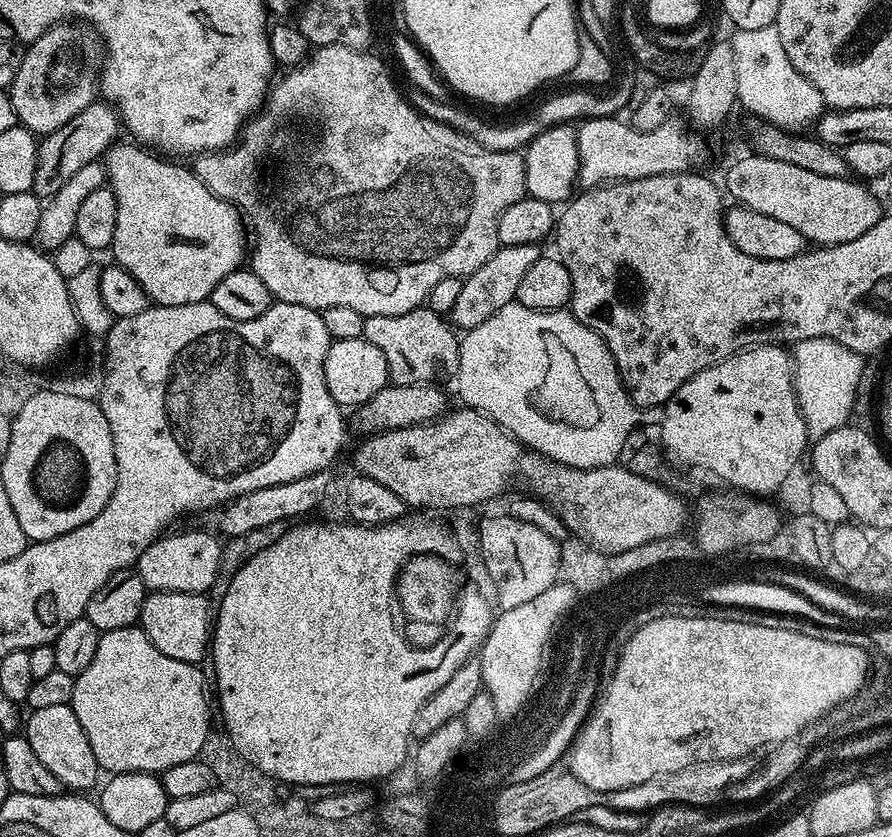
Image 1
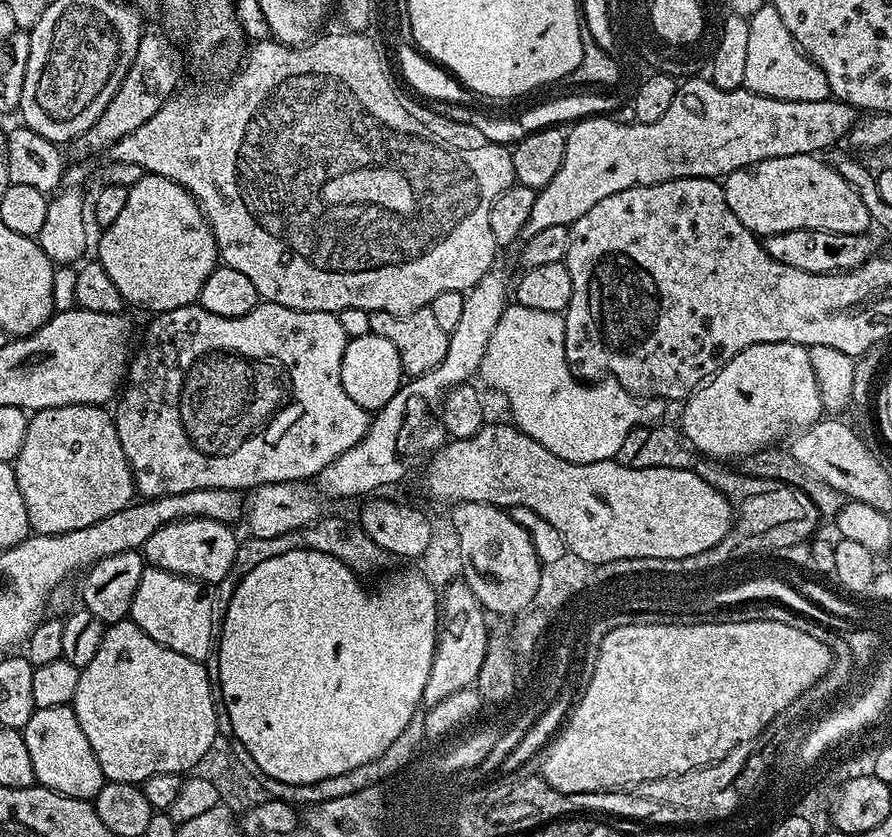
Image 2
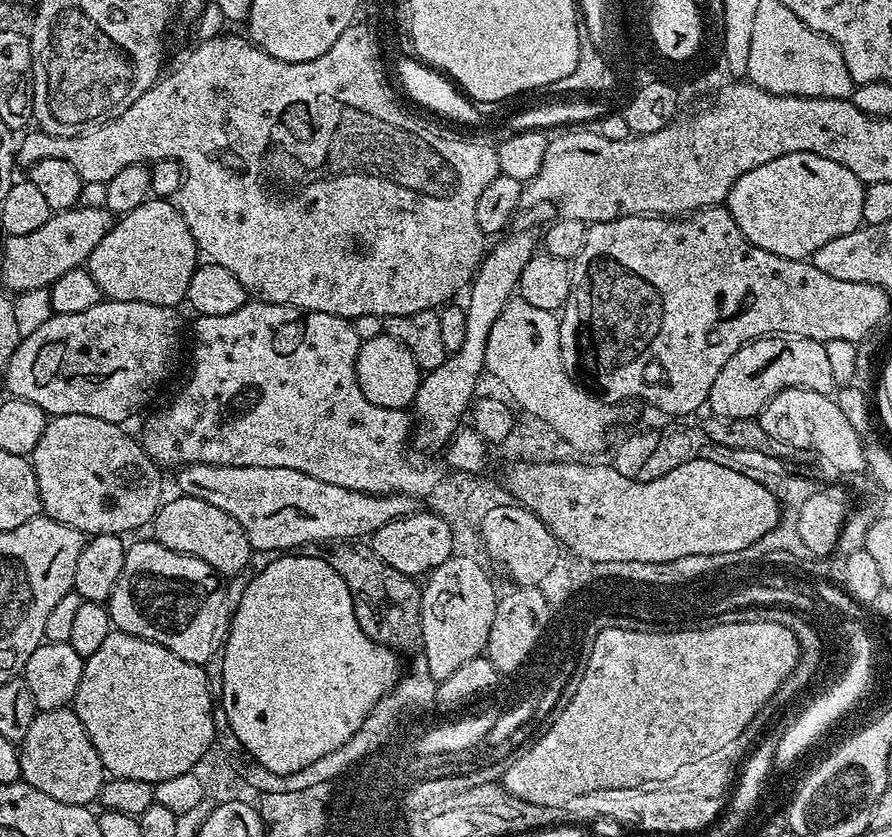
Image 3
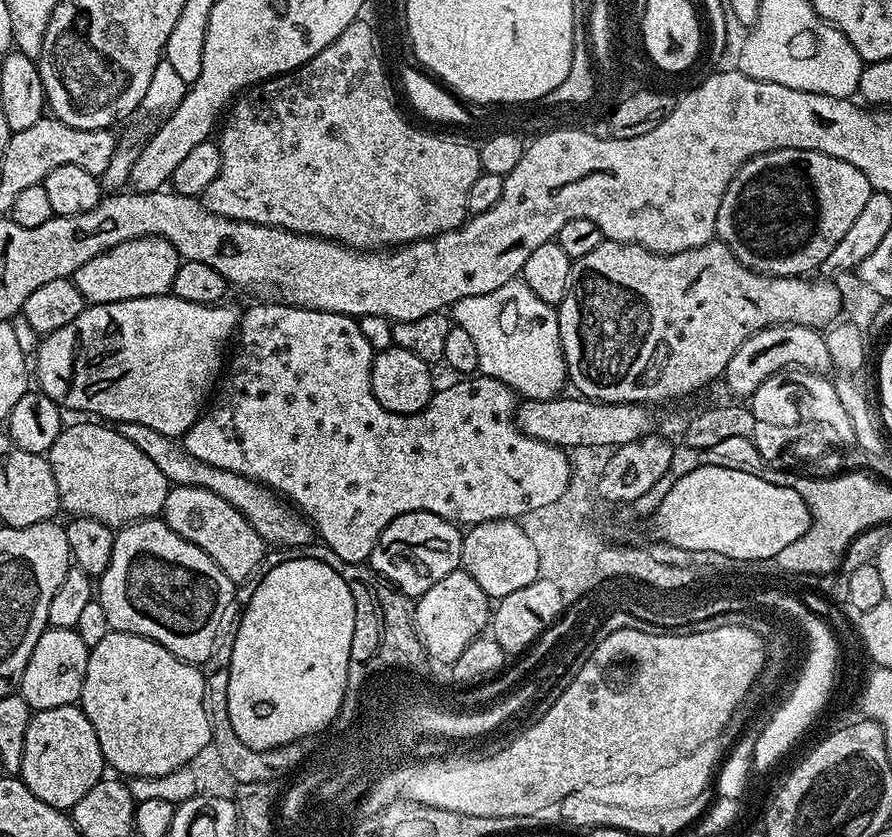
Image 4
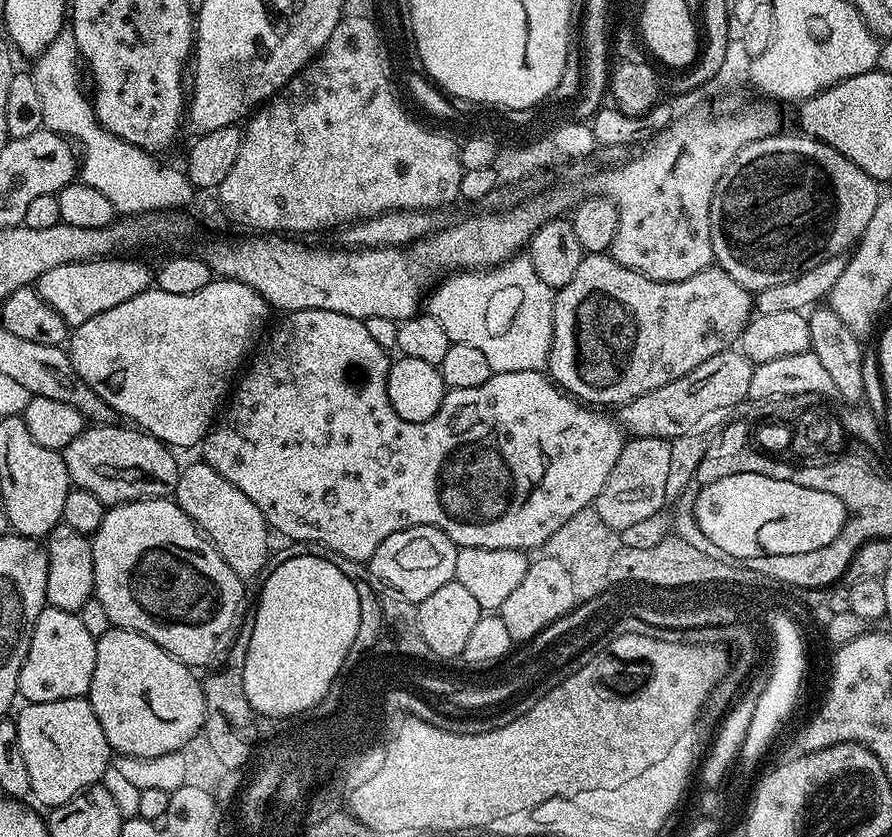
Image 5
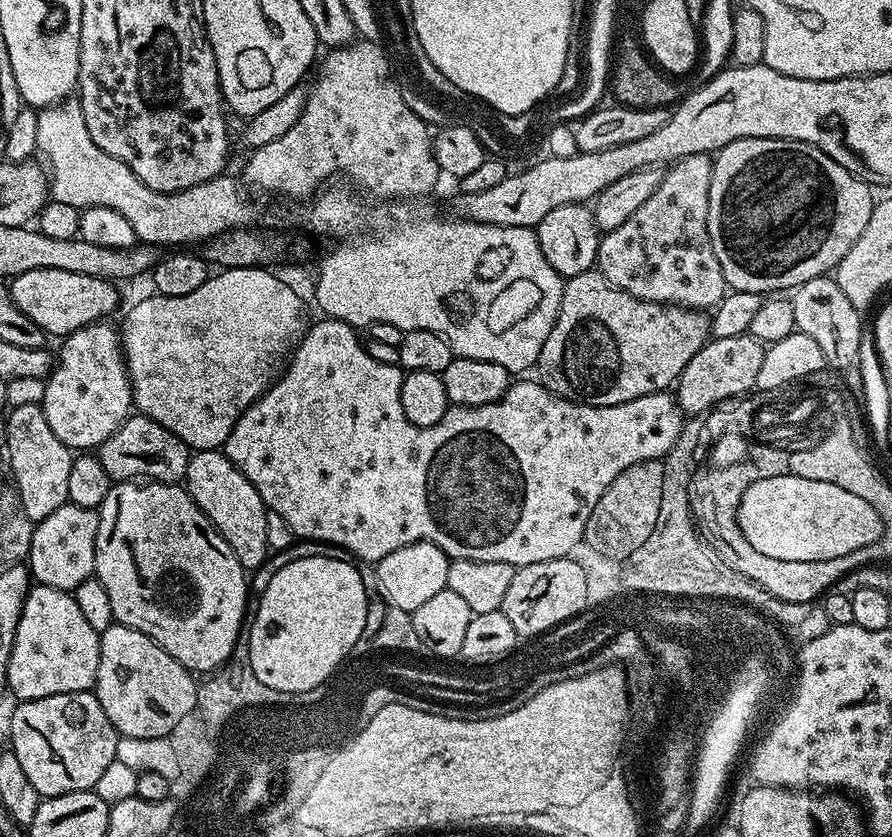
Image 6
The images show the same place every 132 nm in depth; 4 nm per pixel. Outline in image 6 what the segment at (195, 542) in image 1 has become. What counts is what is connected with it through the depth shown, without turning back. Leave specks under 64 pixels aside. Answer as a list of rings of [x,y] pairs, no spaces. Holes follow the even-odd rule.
[[[211,448],[205,452],[193,451],[188,458],[186,474],[182,481],[190,498],[210,518],[210,522],[226,538],[230,550],[242,562],[246,570],[262,566],[270,555],[268,548],[268,520],[270,513],[262,502],[258,490],[248,478],[224,455],[223,451]]]

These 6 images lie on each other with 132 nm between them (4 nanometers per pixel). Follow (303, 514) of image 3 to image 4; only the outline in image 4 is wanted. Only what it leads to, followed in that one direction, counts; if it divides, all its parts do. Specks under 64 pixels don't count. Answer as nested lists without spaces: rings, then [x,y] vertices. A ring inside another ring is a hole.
[[[119,422],[115,425],[116,432],[122,434],[122,438],[127,438],[128,441],[134,442],[134,446],[138,446],[138,450],[142,450],[142,454],[146,454],[146,458],[151,458],[154,462],[154,466],[158,466],[158,470],[162,470],[162,474],[166,474],[169,485],[175,486],[181,484],[182,486],[202,486],[202,490],[214,490],[214,494],[218,494],[218,498],[226,498],[226,502],[230,502],[230,506],[234,506],[234,510],[238,510],[246,518],[246,522],[250,522],[250,526],[254,526],[254,530],[258,530],[258,534],[264,539],[265,545],[268,546],[280,546],[276,544],[285,544],[288,548],[296,548],[299,544],[311,545],[314,540],[314,529],[312,523],[308,520],[306,516],[303,516],[300,512],[297,512],[283,496],[272,491],[271,488],[261,484],[258,480],[251,480],[246,478],[242,474],[234,474],[234,470],[222,470],[222,466],[210,466],[210,462],[202,462],[202,458],[194,458],[194,454],[190,454],[190,450],[186,450],[183,443],[177,437],[167,436],[166,434],[158,434],[158,430],[153,430],[151,426],[142,426],[142,422]]]

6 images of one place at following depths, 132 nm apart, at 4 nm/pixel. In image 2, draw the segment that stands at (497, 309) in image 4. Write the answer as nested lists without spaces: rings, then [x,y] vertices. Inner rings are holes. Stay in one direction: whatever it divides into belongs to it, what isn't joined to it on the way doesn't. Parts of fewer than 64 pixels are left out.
[[[515,302],[509,303],[498,318],[478,376],[509,400],[510,420],[515,427],[534,438],[538,446],[546,446],[550,454],[575,464],[615,460],[626,436],[640,425],[651,425],[665,407],[652,398],[643,408],[637,397],[617,383],[612,388],[587,388],[572,375],[566,362],[563,315],[530,310]]]

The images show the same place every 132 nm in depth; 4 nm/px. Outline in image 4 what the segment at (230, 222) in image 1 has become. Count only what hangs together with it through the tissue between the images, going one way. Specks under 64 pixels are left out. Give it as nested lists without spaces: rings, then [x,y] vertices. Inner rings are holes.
[[[143,236],[130,242],[122,242],[102,254],[98,258],[90,258],[86,266],[82,266],[70,279],[78,286],[88,304],[109,304],[122,302],[130,298],[150,298],[151,296],[167,296],[171,293],[174,274],[178,274],[178,266],[182,258],[170,242],[161,236]]]

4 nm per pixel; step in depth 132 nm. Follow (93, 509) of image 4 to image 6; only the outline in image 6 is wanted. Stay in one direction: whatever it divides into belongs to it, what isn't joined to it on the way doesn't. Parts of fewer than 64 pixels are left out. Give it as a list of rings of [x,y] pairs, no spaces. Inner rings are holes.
[[[132,414],[95,449],[94,455],[100,459],[109,481],[136,482],[147,478],[152,482],[174,484],[183,481],[190,449],[158,422],[148,416]]]

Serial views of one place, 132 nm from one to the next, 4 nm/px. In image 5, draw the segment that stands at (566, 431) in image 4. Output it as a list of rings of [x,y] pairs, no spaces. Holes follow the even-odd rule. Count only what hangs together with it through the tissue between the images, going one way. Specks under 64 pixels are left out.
[[[738,350],[714,354],[714,358],[706,358],[702,366],[694,366],[690,374],[682,374],[682,378],[674,378],[674,382],[650,390],[650,394],[642,394],[619,405],[618,423],[633,437],[657,436],[672,441],[676,436],[690,434],[716,410],[726,410],[748,400],[753,367],[752,361]]]

